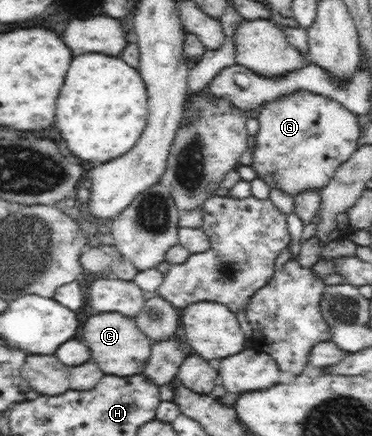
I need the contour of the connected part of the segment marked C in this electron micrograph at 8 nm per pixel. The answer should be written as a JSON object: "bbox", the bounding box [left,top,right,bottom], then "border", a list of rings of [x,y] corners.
{"bbox":[81,313,152,377],"border":[[[99,313],[85,321],[81,331],[83,343],[91,349],[91,359],[98,363],[104,375],[116,375],[129,377],[141,374],[145,369],[152,347],[152,339],[149,339],[136,324],[134,318],[125,315]]]}

